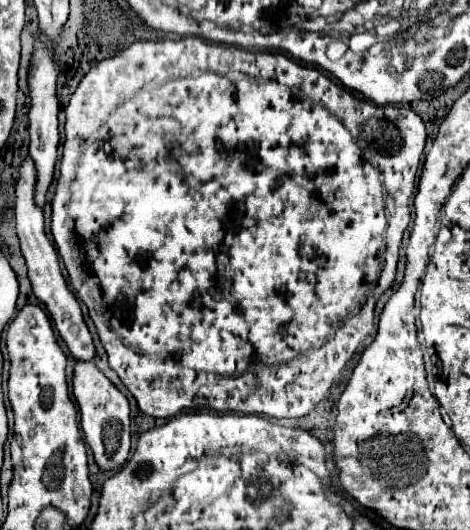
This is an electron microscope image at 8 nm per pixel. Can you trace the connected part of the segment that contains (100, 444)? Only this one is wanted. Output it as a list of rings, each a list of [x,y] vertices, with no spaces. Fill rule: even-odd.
[[[77,363],[73,375],[73,395],[81,411],[81,429],[89,447],[93,449],[95,463],[101,471],[119,471],[129,457],[129,403],[127,397],[91,363]]]

